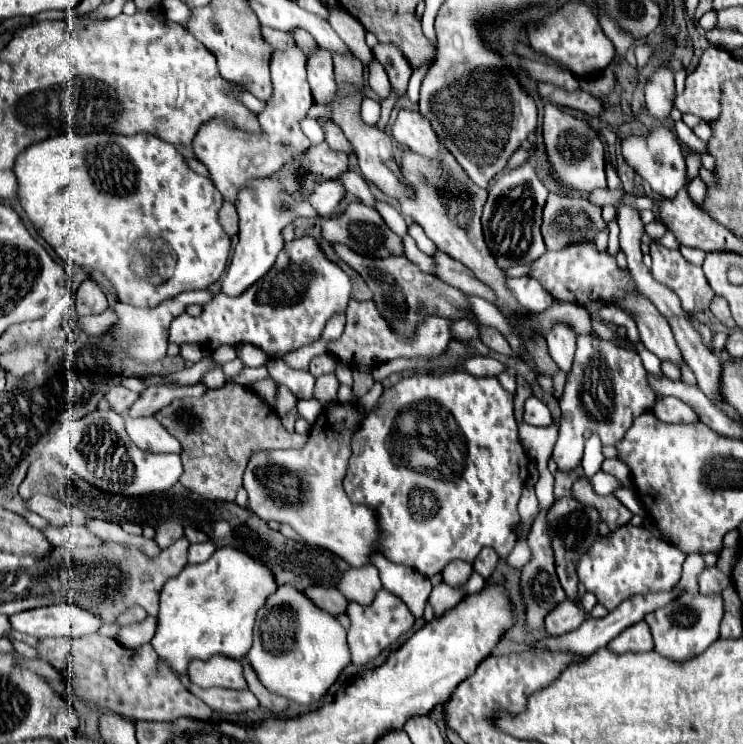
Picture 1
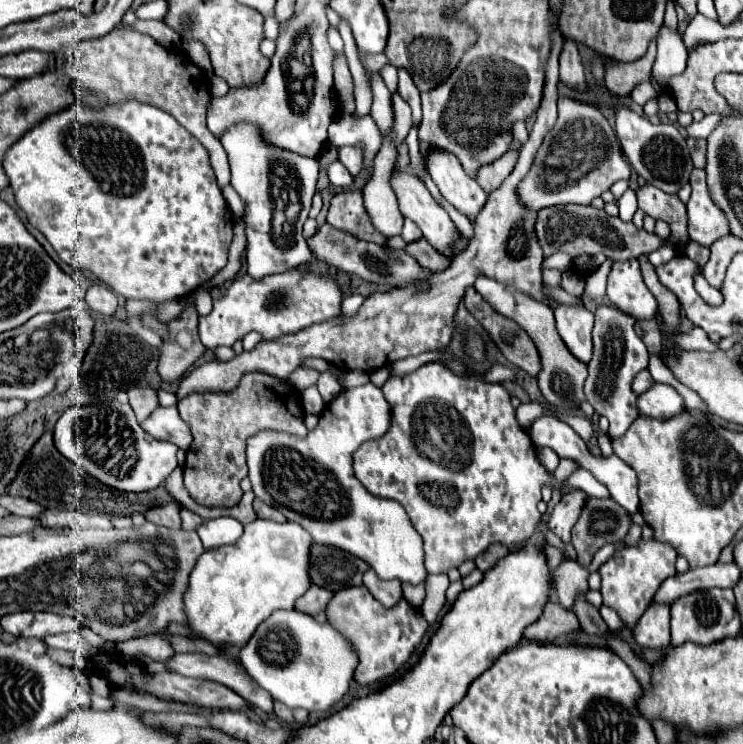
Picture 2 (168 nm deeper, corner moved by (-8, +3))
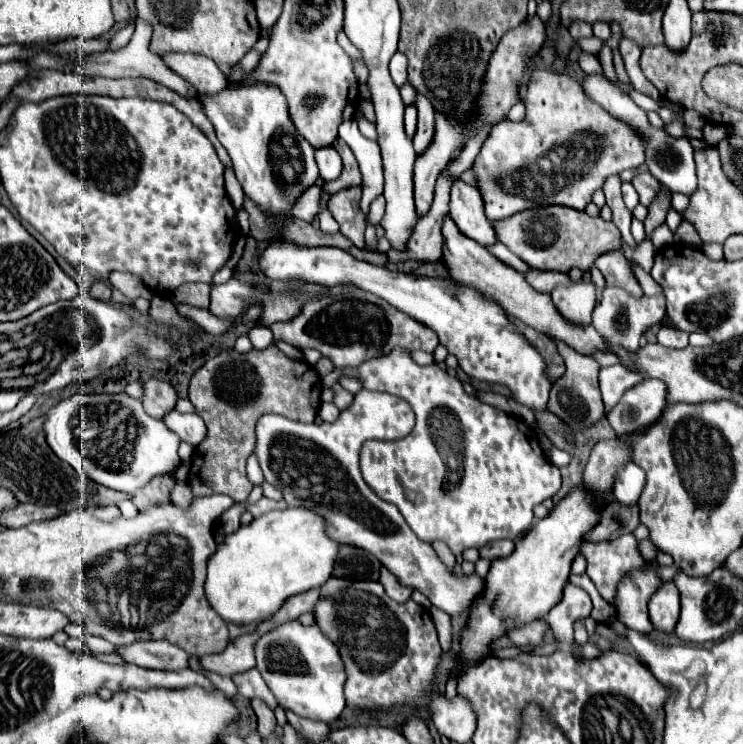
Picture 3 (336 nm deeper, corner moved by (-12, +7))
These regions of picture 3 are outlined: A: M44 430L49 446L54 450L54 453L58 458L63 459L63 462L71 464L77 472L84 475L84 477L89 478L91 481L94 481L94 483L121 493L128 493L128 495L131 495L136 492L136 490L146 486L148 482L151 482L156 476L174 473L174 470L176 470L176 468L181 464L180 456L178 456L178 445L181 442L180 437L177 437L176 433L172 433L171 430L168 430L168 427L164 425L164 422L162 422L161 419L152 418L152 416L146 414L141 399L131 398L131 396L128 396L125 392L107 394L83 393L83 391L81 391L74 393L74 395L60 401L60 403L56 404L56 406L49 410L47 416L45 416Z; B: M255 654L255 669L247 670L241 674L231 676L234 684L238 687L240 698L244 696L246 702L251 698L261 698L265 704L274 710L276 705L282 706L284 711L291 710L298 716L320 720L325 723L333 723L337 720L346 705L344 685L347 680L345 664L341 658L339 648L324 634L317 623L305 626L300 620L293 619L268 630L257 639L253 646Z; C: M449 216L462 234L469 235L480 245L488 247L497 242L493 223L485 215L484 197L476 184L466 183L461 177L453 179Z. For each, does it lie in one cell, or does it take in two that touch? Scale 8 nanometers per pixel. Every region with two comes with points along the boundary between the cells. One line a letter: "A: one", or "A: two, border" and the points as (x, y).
A: one
B: two, border (255, 668), (267, 686), (278, 704)
C: one

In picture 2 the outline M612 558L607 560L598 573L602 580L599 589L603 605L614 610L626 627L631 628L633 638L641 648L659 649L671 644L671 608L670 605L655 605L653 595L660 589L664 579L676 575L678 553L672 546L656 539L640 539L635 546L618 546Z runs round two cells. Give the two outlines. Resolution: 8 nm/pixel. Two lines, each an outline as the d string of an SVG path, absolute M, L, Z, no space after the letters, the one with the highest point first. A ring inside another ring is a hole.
M640 539L640 543L635 546L618 546L613 555L598 569L602 580L599 592L603 605L614 610L626 627L631 628L636 626L648 606L654 604L653 595L660 589L664 579L676 575L675 563L678 553L665 542Z
M650 605L636 626L631 627L633 638L641 648L659 649L671 644L670 605Z

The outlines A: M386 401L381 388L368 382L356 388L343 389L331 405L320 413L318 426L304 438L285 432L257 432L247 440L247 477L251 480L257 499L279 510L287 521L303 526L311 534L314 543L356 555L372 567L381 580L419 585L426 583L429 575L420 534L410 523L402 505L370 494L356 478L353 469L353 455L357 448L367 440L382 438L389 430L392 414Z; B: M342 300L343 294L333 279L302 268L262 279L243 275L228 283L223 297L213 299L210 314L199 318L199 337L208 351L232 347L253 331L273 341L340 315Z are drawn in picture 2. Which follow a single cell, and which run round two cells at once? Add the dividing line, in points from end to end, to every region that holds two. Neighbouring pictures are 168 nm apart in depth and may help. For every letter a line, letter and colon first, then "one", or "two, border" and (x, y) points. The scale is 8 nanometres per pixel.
A: one
B: one

